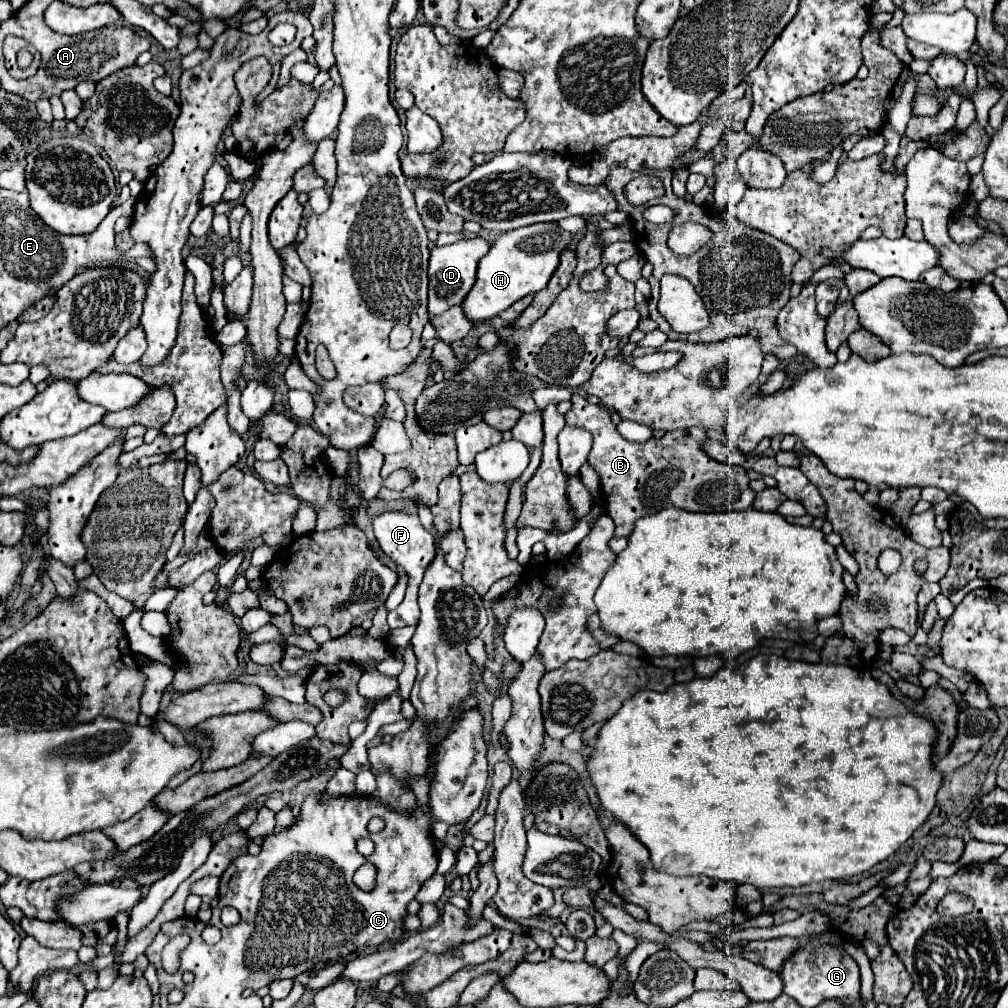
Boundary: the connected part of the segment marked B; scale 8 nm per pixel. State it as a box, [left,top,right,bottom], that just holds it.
[565,392,755,536]

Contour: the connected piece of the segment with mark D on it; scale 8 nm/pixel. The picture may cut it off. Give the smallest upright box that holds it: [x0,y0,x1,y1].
[429,236,491,314]

